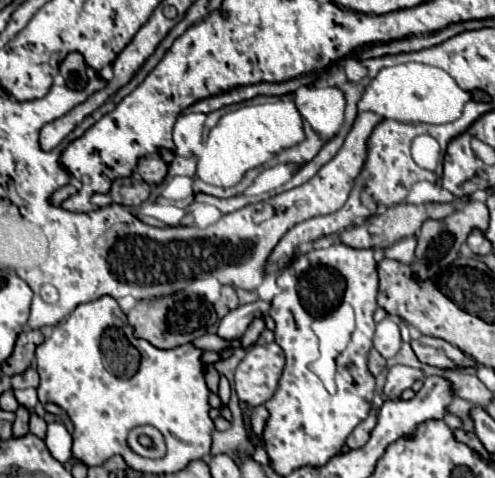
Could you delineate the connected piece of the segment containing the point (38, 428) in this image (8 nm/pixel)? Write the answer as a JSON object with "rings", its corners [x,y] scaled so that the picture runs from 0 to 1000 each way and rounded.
{"rings":[[[73,862],[61,866],[61,904],[73,908],[73,912],[89,912],[93,908],[93,883]]]}

